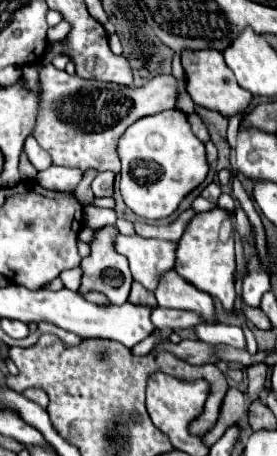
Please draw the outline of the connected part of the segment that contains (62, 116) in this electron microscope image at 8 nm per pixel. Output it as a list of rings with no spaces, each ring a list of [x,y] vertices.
[[[53,65],[41,69],[43,105],[39,107],[33,137],[51,155],[53,165],[77,167],[81,171],[113,171],[119,173],[121,161],[117,155],[117,141],[123,131],[143,115],[155,115],[163,109],[175,109],[177,79],[173,75],[157,75],[143,87],[125,87],[117,83],[89,81],[57,71]]]

